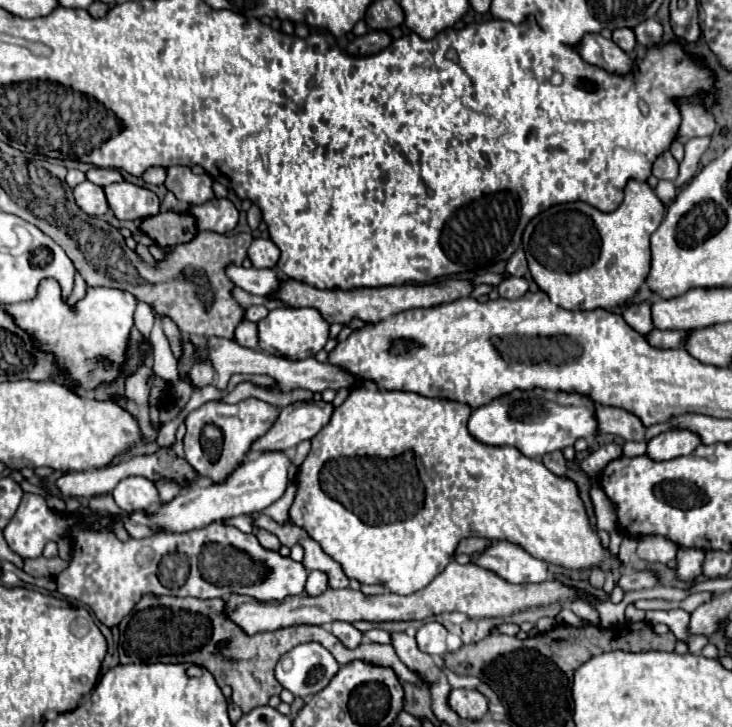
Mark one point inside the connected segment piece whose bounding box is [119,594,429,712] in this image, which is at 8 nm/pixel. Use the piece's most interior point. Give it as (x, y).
(160, 629)

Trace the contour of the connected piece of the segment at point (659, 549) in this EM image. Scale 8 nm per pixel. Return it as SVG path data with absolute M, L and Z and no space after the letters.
M643 536L637 546L637 556L647 562L671 562L677 556L673 548L677 546L663 536Z

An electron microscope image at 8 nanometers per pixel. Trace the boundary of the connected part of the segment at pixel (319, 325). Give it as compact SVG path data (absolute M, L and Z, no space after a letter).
M283 306L277 310L271 310L261 320L261 336L259 336L259 348L273 356L283 356L289 360L303 360L315 356L325 342L329 340L329 324L321 314L313 308L293 308Z

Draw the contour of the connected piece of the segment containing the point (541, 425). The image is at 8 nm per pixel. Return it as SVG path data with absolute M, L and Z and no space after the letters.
M537 388L513 390L475 408L469 416L469 432L483 444L515 446L521 454L539 458L553 450L573 446L579 438L595 436L597 422L593 422L593 406L597 404L589 402L589 398L581 398L581 394L561 394Z

